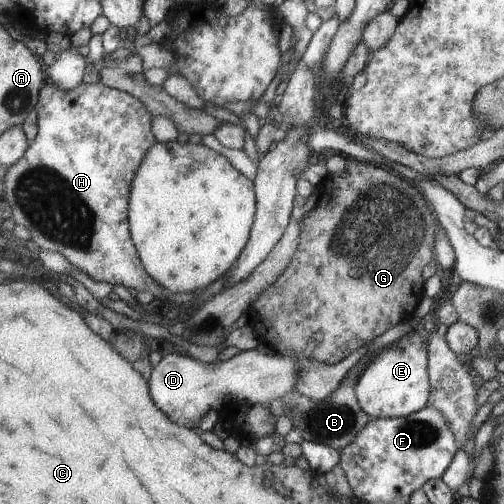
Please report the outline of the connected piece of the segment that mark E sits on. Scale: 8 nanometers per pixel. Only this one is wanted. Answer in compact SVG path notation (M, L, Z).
M413 330L390 344L391 348L379 350L368 366L359 374L354 385L354 396L360 410L371 419L397 418L422 410L429 398L429 382L425 356L427 342Z

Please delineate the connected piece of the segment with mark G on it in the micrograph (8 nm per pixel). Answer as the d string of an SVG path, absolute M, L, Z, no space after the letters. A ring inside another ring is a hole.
M346 158L345 174L343 176L327 176L324 182L318 186L318 197L314 208L305 212L297 236L297 248L287 262L287 266L272 284L269 284L251 304L251 308L246 312L244 323L252 330L257 330L258 341L266 344L275 354L292 358L307 358L315 360L319 364L333 365L344 360L349 354L357 351L365 344L371 343L377 336L383 334L401 322L409 320L413 316L413 310L417 302L421 300L424 279L421 270L431 262L433 258L433 236L436 236L434 215L432 214L429 203L424 197L415 190L415 186L391 170L385 170L384 166L373 163L360 162Z

